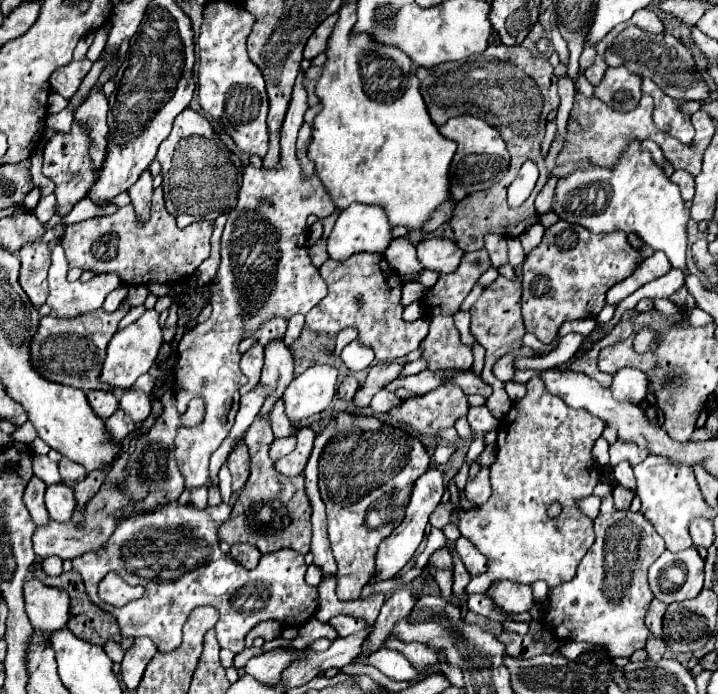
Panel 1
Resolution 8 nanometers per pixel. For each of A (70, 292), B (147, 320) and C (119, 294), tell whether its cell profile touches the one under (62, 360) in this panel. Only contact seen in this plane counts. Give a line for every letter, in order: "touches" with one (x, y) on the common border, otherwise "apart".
A: touches (75, 317)
B: touches (103, 362)
C: touches (112, 311)

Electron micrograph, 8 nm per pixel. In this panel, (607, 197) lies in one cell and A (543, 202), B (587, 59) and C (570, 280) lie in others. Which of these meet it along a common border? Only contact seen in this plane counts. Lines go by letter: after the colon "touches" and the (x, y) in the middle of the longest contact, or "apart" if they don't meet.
A: touches (554, 194)
B: apart
C: touches (592, 231)

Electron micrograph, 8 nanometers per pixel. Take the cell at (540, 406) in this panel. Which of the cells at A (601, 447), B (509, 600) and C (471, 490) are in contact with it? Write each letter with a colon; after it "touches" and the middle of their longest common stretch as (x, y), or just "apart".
A: touches (592, 449)
B: touches (506, 579)
C: touches (490, 489)

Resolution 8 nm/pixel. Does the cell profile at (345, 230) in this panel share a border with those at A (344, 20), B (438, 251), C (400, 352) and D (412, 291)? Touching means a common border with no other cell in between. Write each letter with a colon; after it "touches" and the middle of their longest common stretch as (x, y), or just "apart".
A: touches (370, 204)
B: apart
C: touches (355, 254)
D: apart

